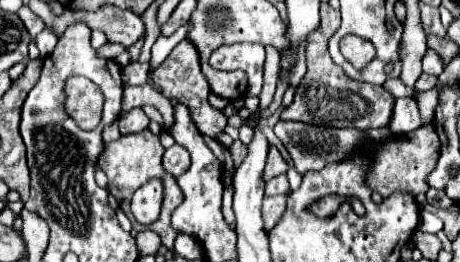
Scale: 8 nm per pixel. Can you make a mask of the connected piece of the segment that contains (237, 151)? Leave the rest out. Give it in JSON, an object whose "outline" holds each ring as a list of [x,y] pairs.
{"outline":[[[236,140],[236,142],[234,142],[234,144],[232,144],[232,146],[228,148],[228,150],[230,150],[230,154],[232,154],[232,160],[234,160],[234,166],[238,168],[238,164],[240,164],[240,162],[244,160],[244,156],[248,154],[248,148],[246,148],[246,146],[244,146],[244,144],[240,142],[240,140]]]}

